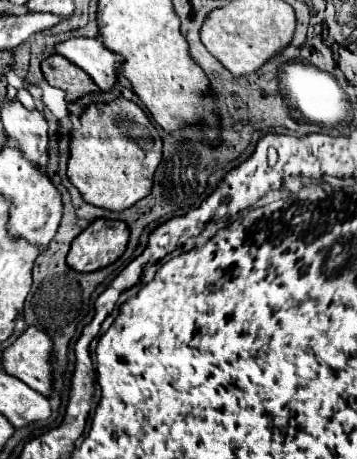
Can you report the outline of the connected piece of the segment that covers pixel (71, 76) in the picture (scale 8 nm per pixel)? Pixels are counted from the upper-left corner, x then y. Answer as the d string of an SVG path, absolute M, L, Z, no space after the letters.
M51 55L41 63L43 75L51 87L65 91L65 101L73 103L81 99L87 93L97 93L99 87L93 83L93 79L79 69L77 65L69 63L61 55Z

